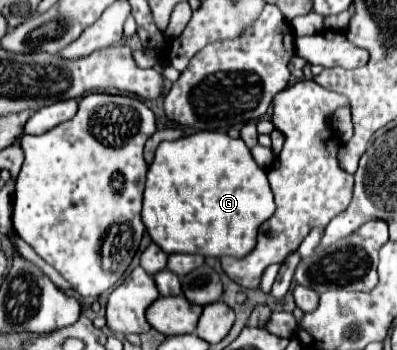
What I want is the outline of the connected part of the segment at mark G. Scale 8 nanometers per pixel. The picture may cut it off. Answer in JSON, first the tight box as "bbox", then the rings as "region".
{"bbox":[143,131,275,257],"region":[[[197,131],[177,141],[163,141],[147,171],[143,193],[143,223],[151,239],[165,253],[199,253],[203,257],[245,257],[257,239],[257,229],[275,211],[267,173],[253,161],[243,139],[233,139],[221,131]]]}

